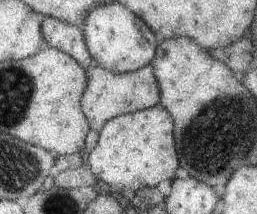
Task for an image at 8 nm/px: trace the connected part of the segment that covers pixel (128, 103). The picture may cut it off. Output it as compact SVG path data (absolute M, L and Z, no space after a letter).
M151 64L132 72L116 74L104 67L95 65L86 73L86 86L80 99L83 115L87 118L91 130L97 133L103 124L115 116L147 109L160 103L160 91L153 75Z

